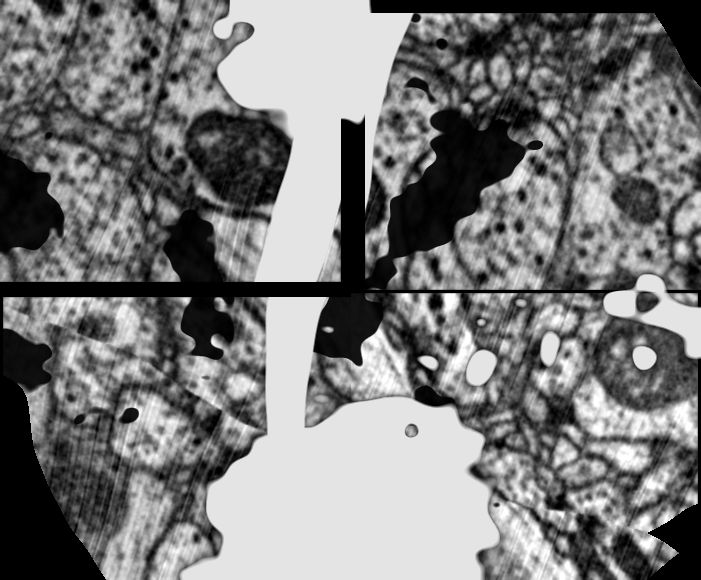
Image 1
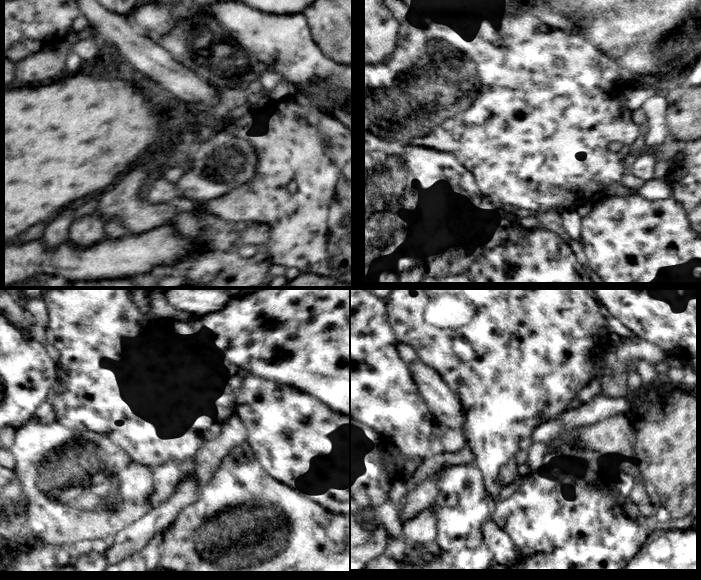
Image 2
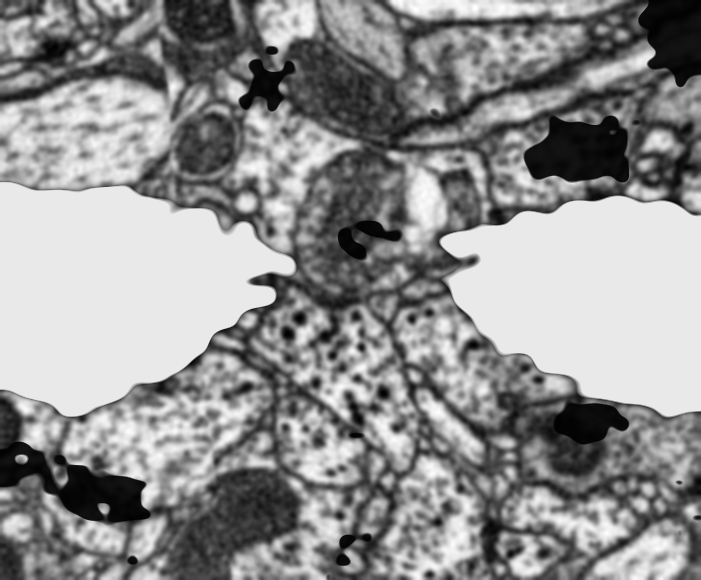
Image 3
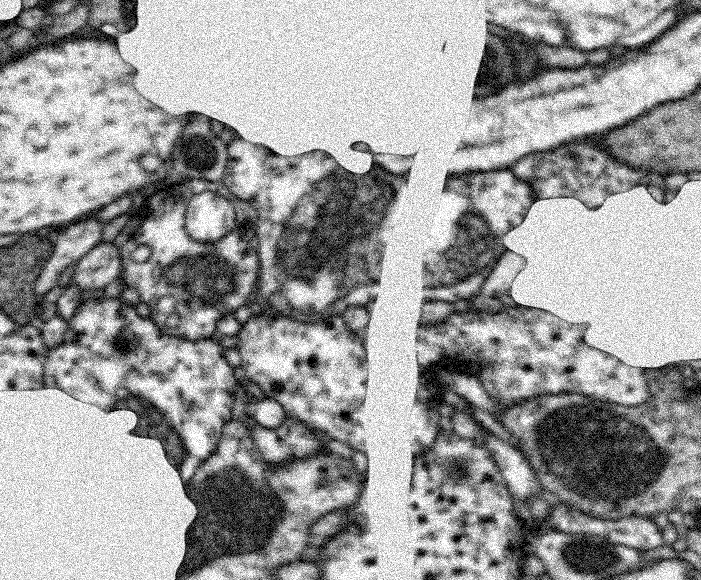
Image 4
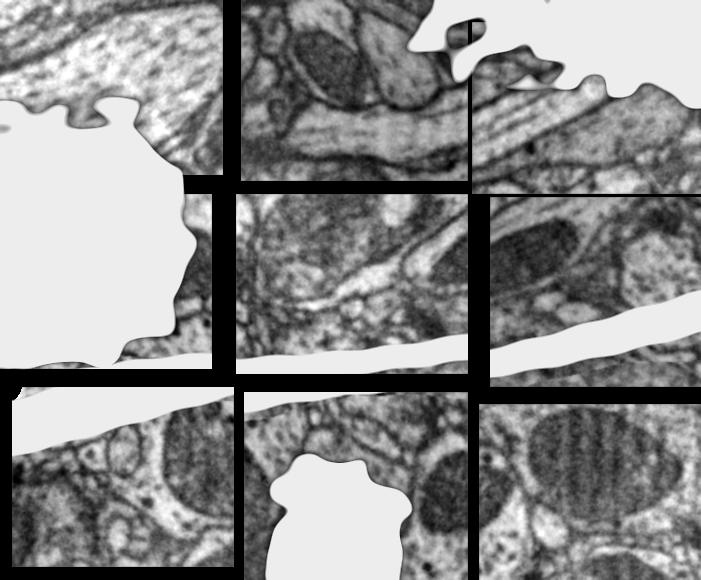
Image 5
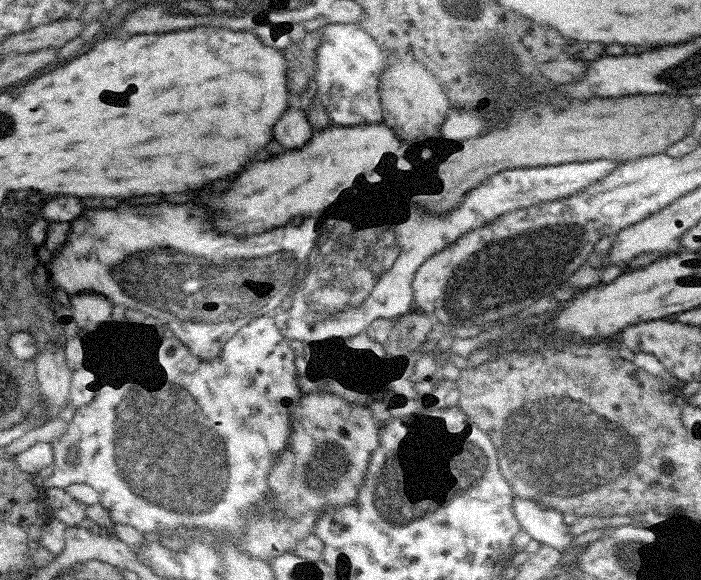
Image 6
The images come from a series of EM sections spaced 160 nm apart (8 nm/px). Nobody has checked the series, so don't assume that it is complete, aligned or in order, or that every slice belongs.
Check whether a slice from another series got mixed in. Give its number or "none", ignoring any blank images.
none

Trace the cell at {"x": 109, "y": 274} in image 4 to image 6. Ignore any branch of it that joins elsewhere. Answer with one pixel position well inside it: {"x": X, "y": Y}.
{"x": 91, "y": 312}

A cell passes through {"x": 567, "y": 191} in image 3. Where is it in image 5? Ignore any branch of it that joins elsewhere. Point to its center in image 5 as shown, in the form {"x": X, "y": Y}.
{"x": 551, "y": 182}

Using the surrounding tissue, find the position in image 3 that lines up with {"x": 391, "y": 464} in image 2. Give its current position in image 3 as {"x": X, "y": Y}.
{"x": 385, "y": 471}

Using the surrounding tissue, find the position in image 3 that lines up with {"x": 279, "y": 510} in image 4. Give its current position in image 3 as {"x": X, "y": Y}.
{"x": 314, "y": 493}

